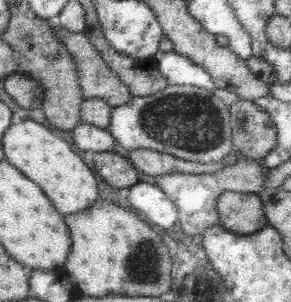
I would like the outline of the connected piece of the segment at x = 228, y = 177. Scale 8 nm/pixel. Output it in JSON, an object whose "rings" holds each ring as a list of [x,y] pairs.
{"rings":[[[242,157],[236,163],[221,168],[212,174],[191,175],[172,173],[158,176],[156,186],[170,199],[177,211],[178,224],[186,234],[202,234],[207,228],[219,225],[216,203],[222,192],[239,192],[261,194],[264,190],[264,180],[269,170],[260,160]]]}

